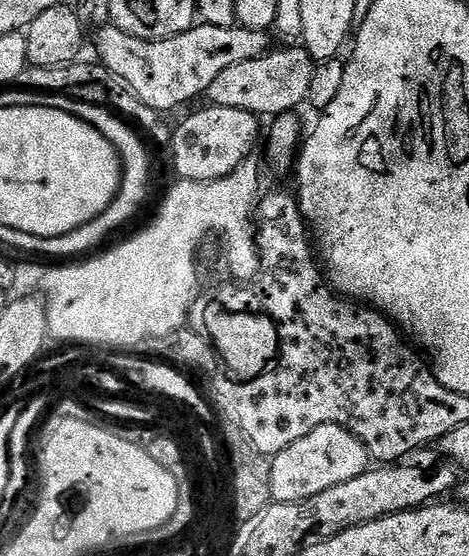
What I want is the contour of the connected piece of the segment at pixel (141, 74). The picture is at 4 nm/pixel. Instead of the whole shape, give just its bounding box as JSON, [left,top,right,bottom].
[95,23,269,115]

